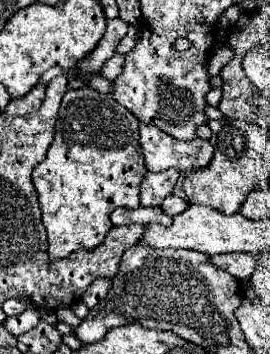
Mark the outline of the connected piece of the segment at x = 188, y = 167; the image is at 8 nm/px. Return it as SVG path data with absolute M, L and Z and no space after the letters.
M140 125L140 139L138 139L144 155L144 165L148 171L166 171L166 169L178 169L178 171L192 171L192 169L202 169L210 163L212 159L212 145L200 137L192 141L176 141L170 135L158 131L152 125Z

